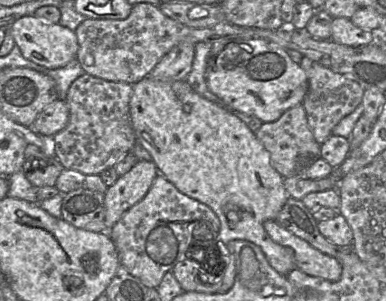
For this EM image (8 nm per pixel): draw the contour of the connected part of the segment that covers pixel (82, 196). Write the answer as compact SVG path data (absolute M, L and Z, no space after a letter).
M76 189L65 194L62 219L71 225L91 232L107 232L105 225L104 194Z

